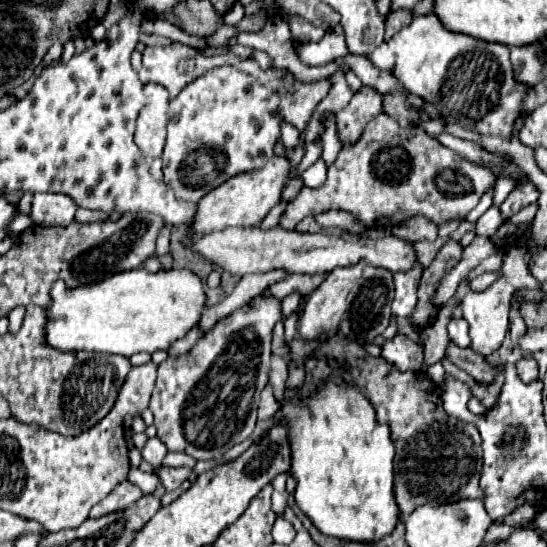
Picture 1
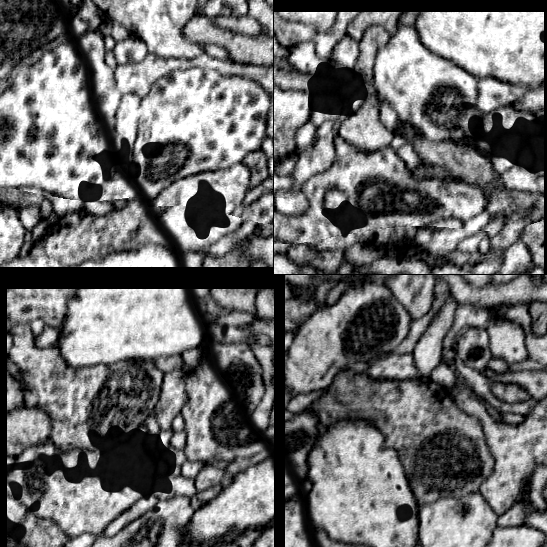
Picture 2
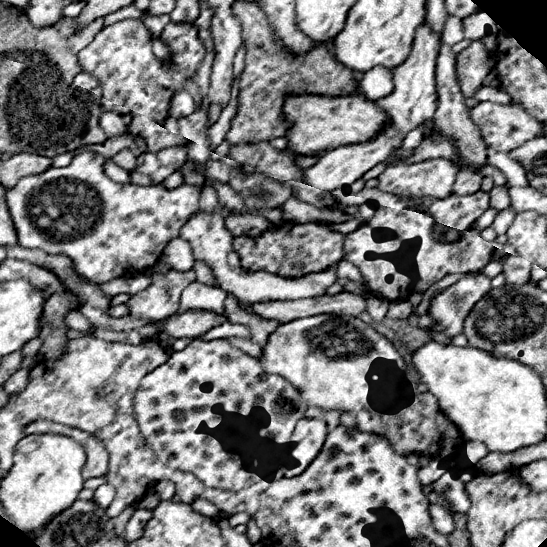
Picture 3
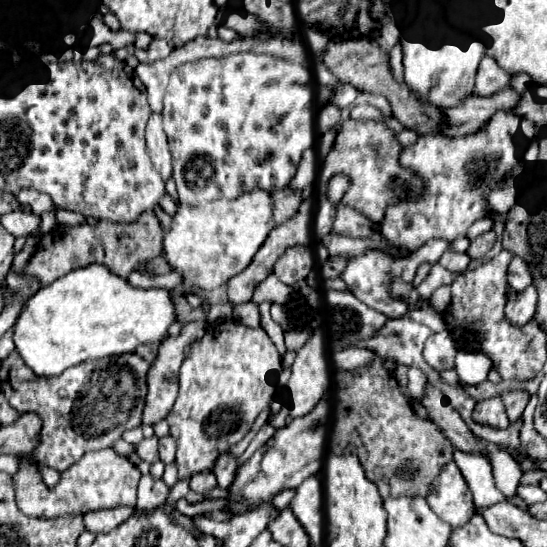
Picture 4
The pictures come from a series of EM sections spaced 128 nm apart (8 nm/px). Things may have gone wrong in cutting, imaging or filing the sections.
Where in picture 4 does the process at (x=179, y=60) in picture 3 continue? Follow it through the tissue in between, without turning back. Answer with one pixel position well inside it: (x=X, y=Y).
(x=479, y=296)

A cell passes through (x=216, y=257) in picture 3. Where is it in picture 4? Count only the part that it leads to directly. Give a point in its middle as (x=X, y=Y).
(x=370, y=275)

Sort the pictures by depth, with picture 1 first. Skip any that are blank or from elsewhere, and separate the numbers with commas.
1, 2, 4, 3

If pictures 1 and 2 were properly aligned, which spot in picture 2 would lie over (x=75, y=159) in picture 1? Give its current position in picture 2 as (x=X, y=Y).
(x=83, y=144)

